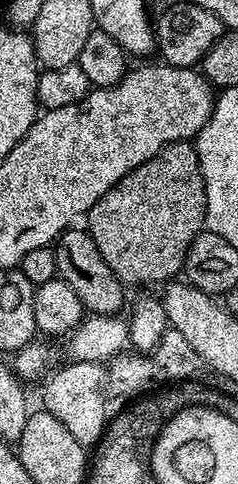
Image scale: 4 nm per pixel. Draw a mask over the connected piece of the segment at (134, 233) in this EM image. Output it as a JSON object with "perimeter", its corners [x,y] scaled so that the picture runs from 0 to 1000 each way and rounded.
{"perimeter":[[[739,291],[689,306],[647,329],[626,329],[542,355],[450,401],[403,415],[366,442],[366,479],[399,494],[416,523],[483,570],[525,587],[668,589],[739,574],[777,550],[782,523],[861,463],[866,382],[824,302],[790,291]]]}

